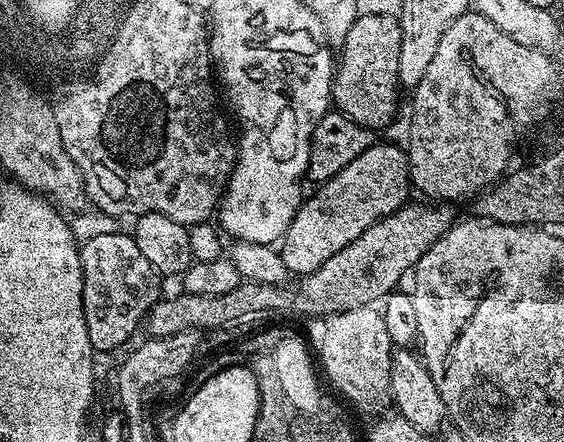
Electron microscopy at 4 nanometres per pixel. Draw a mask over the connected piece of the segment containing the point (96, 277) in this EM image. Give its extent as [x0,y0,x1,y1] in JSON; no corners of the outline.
[79,231,162,353]

